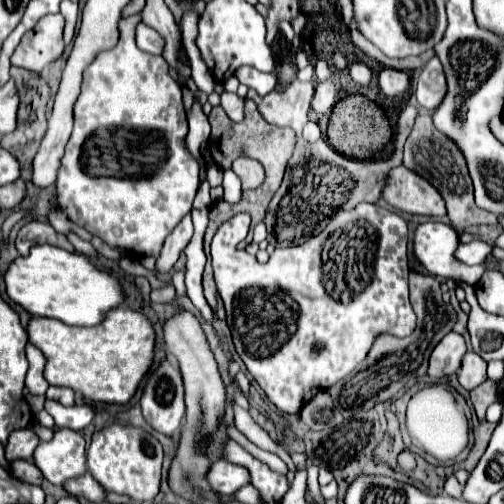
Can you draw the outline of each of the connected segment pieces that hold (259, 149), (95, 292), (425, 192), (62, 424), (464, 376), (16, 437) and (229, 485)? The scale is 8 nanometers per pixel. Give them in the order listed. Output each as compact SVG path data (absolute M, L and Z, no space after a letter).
M249 98L245 100L245 114L247 114L247 120L245 120L243 124L235 124L233 120L229 120L229 116L225 114L225 110L223 110L221 106L213 108L211 114L209 114L209 122L211 122L211 128L213 128L213 132L211 132L211 142L209 142L211 148L209 148L209 150L211 150L213 160L215 160L215 163L217 163L220 168L222 167L223 170L230 169L233 160L235 160L241 152L243 152L245 156L249 156L249 158L259 160L259 162L263 164L263 168L265 168L265 182L263 182L257 190L245 190L241 204L217 202L217 204L211 206L209 226L207 226L207 232L205 232L203 242L207 263L202 277L202 286L203 290L205 290L205 298L207 298L207 302L209 302L209 306L211 306L213 310L217 310L217 288L211 265L210 244L215 230L217 230L223 222L227 222L229 218L233 218L235 214L239 214L239 212L249 212L249 214L251 214L249 233L244 241L241 241L237 246L239 249L245 249L252 242L254 227L263 222L263 218L265 218L265 214L267 214L267 206L269 206L273 194L277 192L277 188L279 188L279 184L281 184L281 180L283 180L287 162L289 162L289 158L291 158L291 154L293 154L293 150L295 150L295 132L289 130L289 128L277 128L277 126L267 124L267 122L261 118L257 106L255 106Z
M33 246L29 256L13 260L5 274L7 294L33 316L57 318L73 326L97 326L107 312L125 302L121 282L107 270L99 270L85 254L67 252L57 246Z
M397 166L389 172L383 198L401 212L433 218L447 216L445 200L441 198L439 190L429 180L421 178L417 172L405 166Z
M47 400L45 410L53 416L55 428L71 428L71 430L83 430L95 416L91 404L63 406L63 404L55 402L55 400Z
M467 352L463 358L463 364L461 364L461 370L459 370L459 384L465 390L477 388L479 384L483 384L487 380L485 368L487 368L487 364L479 354Z
M25 428L25 430L15 430L11 436L9 436L9 442L5 446L5 456L9 462L17 460L17 458L23 458L23 460L31 460L37 444L39 444L39 436L31 430L31 428Z
M217 460L209 468L207 480L209 480L211 488L217 490L221 496L231 496L239 488L243 488L243 486L249 484L249 472L243 466L237 466L233 462Z

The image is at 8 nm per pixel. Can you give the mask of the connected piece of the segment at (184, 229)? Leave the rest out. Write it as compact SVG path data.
M189 212L185 218L181 218L181 222L167 236L165 246L161 250L161 256L157 258L157 270L159 272L169 272L173 268L173 264L179 258L179 254L189 244L191 236L193 236L193 222L191 222L191 212Z

